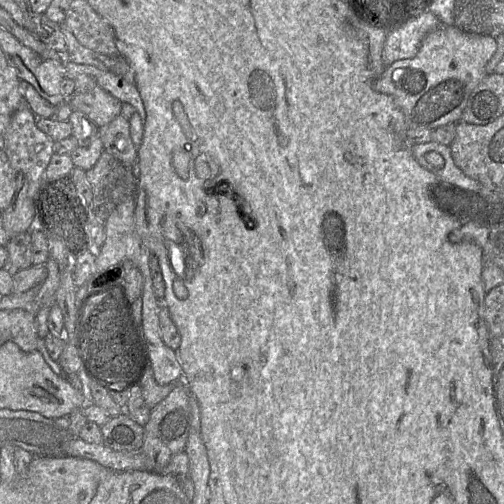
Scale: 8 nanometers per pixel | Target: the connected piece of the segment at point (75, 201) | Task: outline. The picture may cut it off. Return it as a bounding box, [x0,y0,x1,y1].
[37,176,89,258]

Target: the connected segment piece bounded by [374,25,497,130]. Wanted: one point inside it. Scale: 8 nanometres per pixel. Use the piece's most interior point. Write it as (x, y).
(432, 89)

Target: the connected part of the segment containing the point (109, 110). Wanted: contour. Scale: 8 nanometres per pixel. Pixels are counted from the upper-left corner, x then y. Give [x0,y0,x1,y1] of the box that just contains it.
[68,85,122,128]

